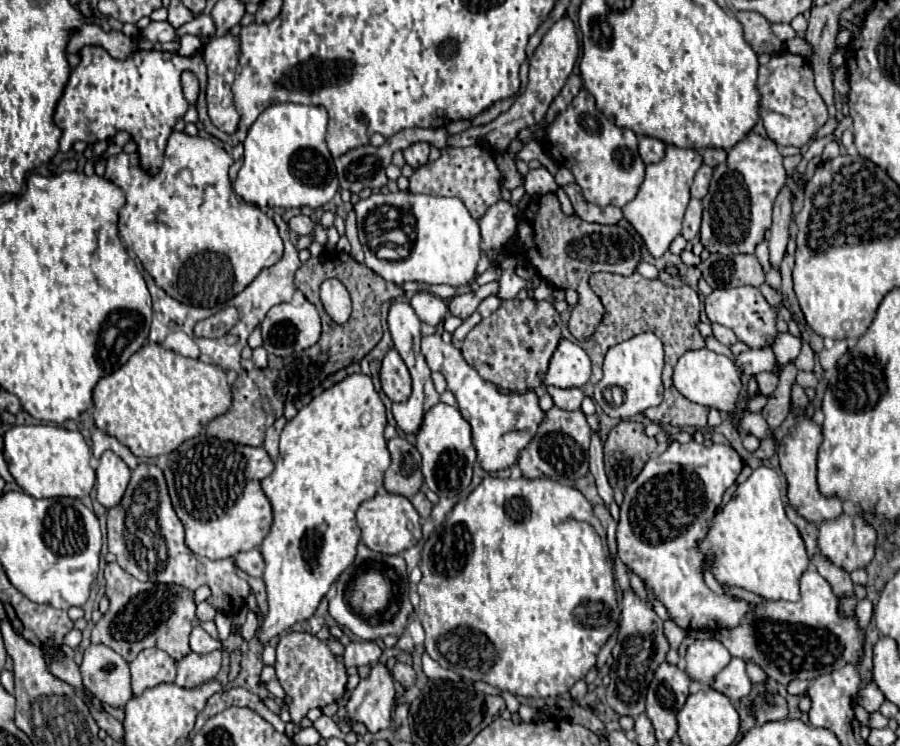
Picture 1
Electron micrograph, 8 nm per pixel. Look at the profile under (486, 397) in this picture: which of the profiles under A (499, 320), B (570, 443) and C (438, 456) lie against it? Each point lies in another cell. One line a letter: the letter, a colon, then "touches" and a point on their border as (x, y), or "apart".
A: touches (475, 369)
B: touches (533, 437)
C: touches (470, 430)

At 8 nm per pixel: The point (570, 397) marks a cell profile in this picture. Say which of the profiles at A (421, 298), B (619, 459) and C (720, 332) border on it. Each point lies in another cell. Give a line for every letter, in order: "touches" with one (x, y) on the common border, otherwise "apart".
A: apart
B: apart
C: apart

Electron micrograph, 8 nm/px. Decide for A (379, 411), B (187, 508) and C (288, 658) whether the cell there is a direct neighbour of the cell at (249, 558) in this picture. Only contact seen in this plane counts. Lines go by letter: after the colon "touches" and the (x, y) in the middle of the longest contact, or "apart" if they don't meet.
A: touches (264, 561)
B: touches (247, 550)
C: apart

